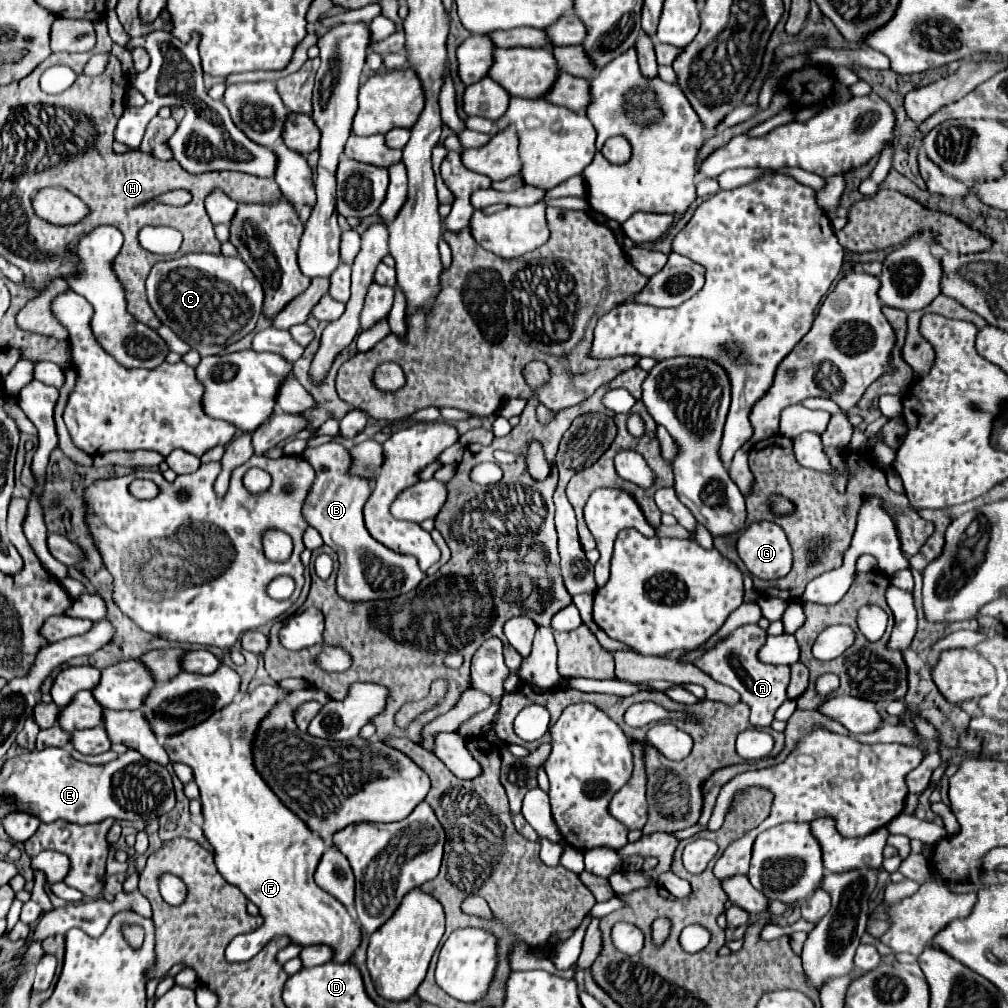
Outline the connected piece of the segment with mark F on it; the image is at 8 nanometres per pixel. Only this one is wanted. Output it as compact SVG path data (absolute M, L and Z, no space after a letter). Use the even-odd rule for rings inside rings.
M262 685L256 687L252 693L246 693L240 701L230 703L222 711L208 717L208 721L196 725L196 729L188 729L188 733L180 733L180 737L172 737L172 741L164 741L164 749L170 757L170 761L180 761L188 765L194 773L194 781L200 789L200 803L202 803L202 817L204 817L204 837L214 849L214 863L218 873L232 885L236 885L248 901L252 901L264 919L264 925L258 927L252 933L234 937L232 943L226 947L226 959L228 961L248 961L252 959L266 943L270 943L274 937L288 937L292 945L310 947L310 945L328 945L332 947L332 961L336 963L348 963L354 953L358 951L362 943L362 929L360 925L350 917L344 905L336 901L330 893L320 889L314 881L314 871L328 849L328 843L312 833L300 817L292 815L292 811L264 785L262 777L256 775L256 769L252 769L252 753L250 743L256 733L256 725L260 723L260 717L276 705L280 697L284 697L284 689Z

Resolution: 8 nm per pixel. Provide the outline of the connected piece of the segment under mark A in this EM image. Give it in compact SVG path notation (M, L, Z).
M742 625L732 635L722 639L714 649L710 649L700 661L694 661L706 675L714 681L732 687L740 693L740 701L744 701L752 713L750 723L754 727L766 727L774 719L774 711L786 701L786 687L790 681L790 667L788 665L764 665L758 661L756 653L760 645L766 641L766 631L758 625Z

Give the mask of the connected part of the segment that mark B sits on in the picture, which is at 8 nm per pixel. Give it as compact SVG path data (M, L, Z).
M324 443L316 449L306 449L304 459L314 467L316 477L304 499L304 519L314 527L324 543L338 553L340 569L336 577L336 589L348 601L366 599L392 599L406 591L412 591L422 579L424 571L414 557L396 553L378 543L364 527L362 507L372 493L372 485L366 477L350 475L352 455L340 443Z

